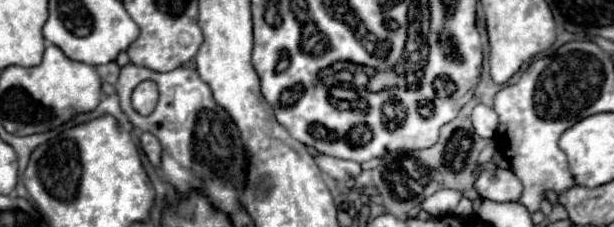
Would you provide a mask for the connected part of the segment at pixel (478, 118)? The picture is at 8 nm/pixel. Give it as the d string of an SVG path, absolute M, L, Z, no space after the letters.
M478 104L472 110L472 124L474 124L474 130L478 136L494 138L496 128L498 128L498 114L490 106Z

